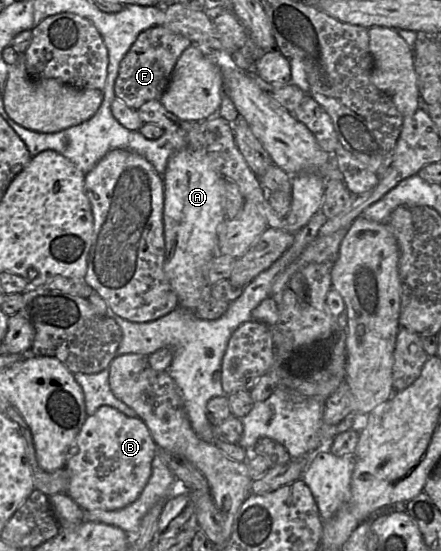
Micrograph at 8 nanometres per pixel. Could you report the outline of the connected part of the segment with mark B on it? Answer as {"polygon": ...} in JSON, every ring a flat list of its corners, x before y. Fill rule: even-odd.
{"polygon":[[100,406,96,411,87,415,75,443,69,450,64,468,69,474,69,495,84,511,118,510,134,502,151,475,151,464,157,445,149,429,138,417,128,417,111,406]]}

